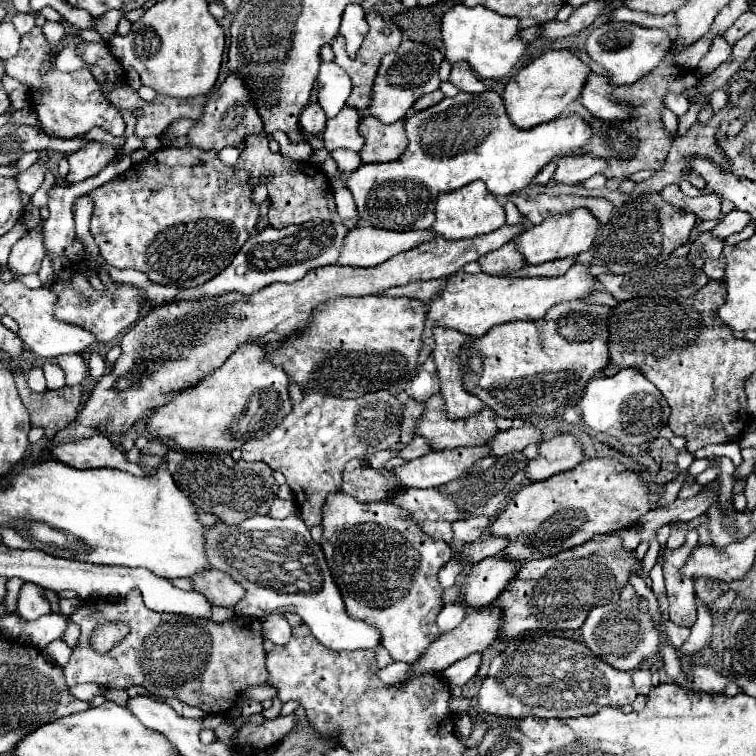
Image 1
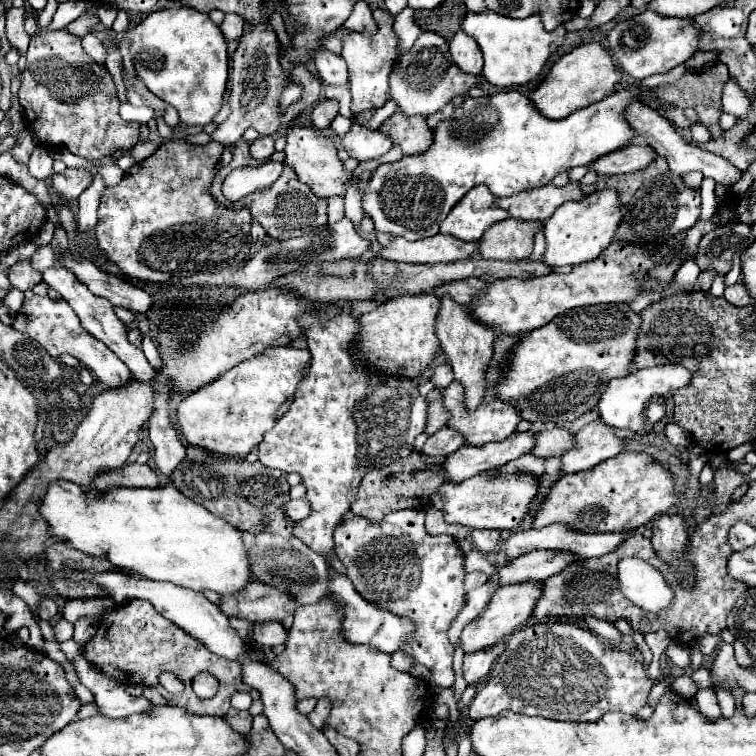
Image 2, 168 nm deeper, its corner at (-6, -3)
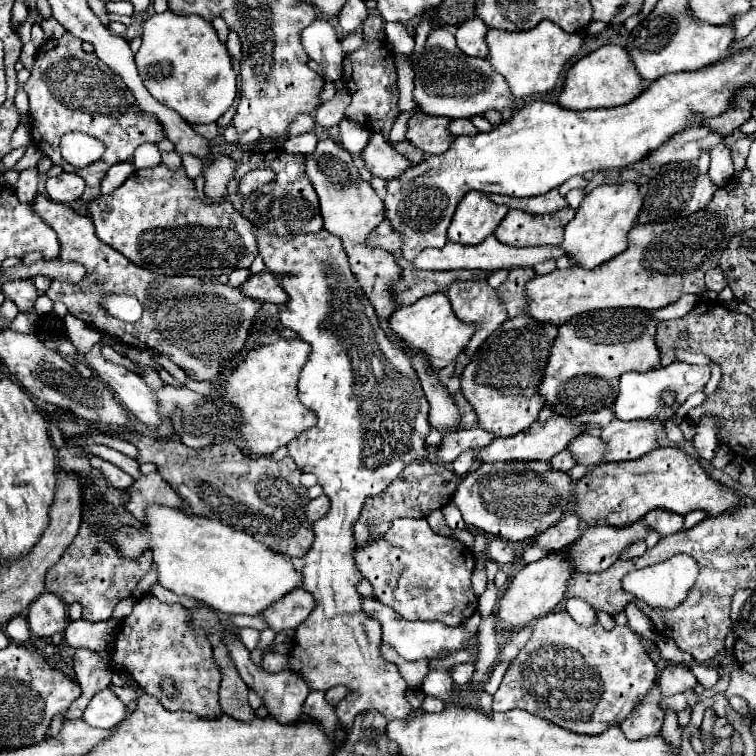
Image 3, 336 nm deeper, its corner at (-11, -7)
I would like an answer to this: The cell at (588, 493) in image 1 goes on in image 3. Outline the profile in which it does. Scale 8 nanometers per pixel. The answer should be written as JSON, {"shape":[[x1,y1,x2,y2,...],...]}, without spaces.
{"shape":[[663,447,645,453,635,461,603,463,591,469,575,487,575,515,585,525,613,525,627,527,643,519,653,509,667,509,685,515,695,509,703,509,709,515,729,511,741,503,741,497,725,485,713,481,697,459,689,457,681,449]]}

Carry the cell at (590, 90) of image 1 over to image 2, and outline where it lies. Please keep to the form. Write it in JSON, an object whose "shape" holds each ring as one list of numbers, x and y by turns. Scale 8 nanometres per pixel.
{"shape":[[632,101,632,105,626,109,626,117,628,117,628,123,632,125,632,129,636,131,636,135,640,135,648,145,654,147,654,151,658,151,658,155,662,155,668,161,668,167,672,173,684,175,688,171,700,171,706,177,712,177,716,183,726,185,726,187,732,187,742,177,742,171,738,171,730,161,726,161,706,149,700,149,694,143,686,143,678,135,678,131,670,125,670,121,664,119,662,115,658,115,650,105,642,105,640,101]]}

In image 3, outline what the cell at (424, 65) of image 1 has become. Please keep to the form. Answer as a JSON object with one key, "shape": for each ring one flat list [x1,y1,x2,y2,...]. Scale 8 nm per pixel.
{"shape":[[433,29,427,37,427,43,421,51,415,71,415,89,413,99,421,113,431,117,473,117,483,115,487,109,497,109,509,117,515,109,515,99,507,89,507,81,499,77,489,65,487,59,473,59,459,51,455,45,455,35,451,29]]}

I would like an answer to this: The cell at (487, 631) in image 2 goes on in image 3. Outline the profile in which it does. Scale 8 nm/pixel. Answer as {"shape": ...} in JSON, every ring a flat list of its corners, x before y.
{"shape":[[551,553,545,559,537,561,537,563,529,563,525,565,511,581,511,585,507,587,505,595,499,601,499,611,497,611,497,619,507,625,507,627,525,627,527,623,531,623,537,617,543,617,547,613,551,613,555,609,555,605,563,599,565,587,567,587,567,579,573,575,571,567,565,563,563,555]]}

